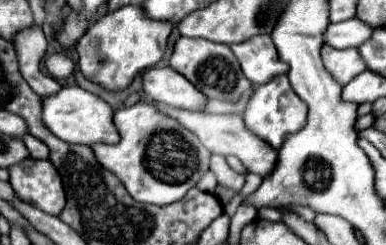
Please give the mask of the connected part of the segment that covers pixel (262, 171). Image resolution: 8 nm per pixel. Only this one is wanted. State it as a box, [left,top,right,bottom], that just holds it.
[157,103,277,177]

